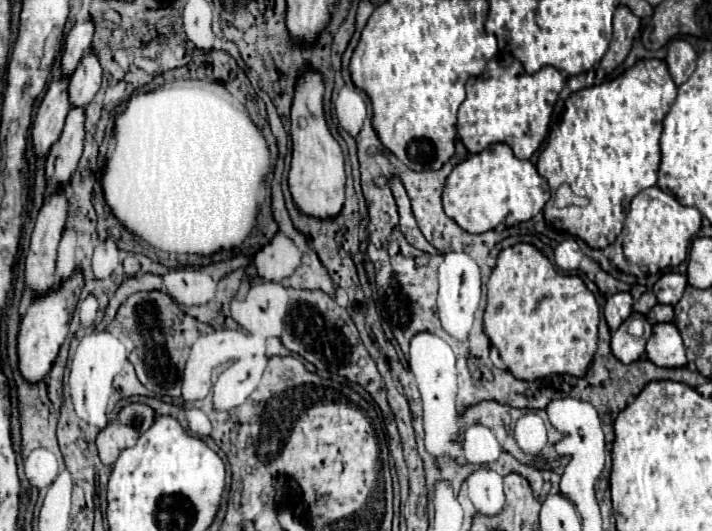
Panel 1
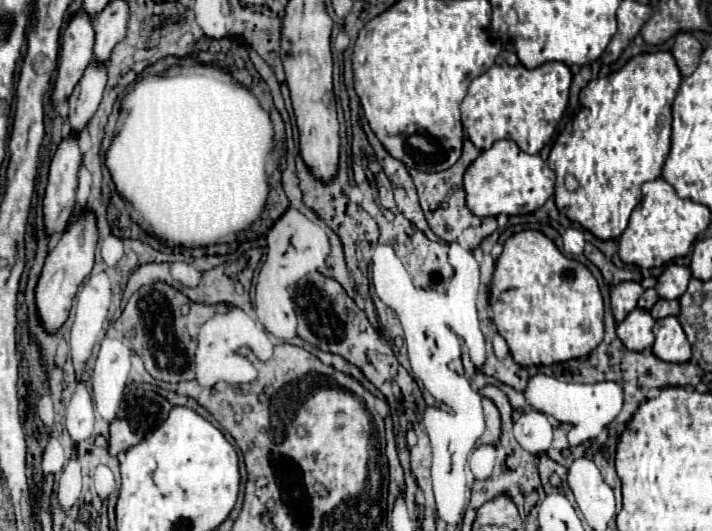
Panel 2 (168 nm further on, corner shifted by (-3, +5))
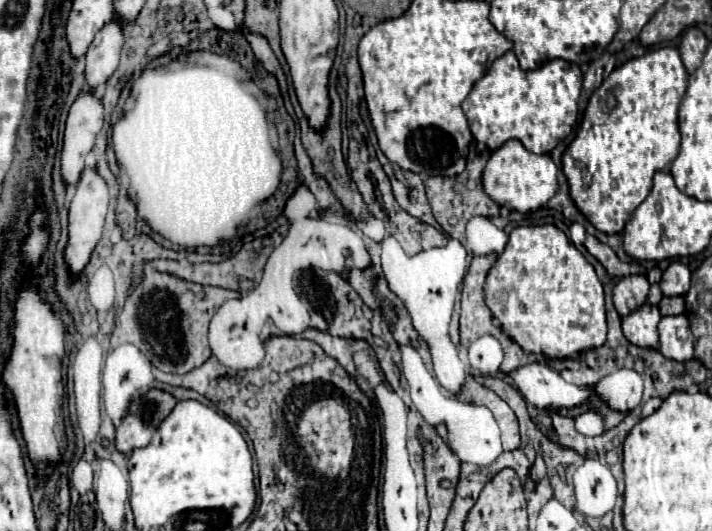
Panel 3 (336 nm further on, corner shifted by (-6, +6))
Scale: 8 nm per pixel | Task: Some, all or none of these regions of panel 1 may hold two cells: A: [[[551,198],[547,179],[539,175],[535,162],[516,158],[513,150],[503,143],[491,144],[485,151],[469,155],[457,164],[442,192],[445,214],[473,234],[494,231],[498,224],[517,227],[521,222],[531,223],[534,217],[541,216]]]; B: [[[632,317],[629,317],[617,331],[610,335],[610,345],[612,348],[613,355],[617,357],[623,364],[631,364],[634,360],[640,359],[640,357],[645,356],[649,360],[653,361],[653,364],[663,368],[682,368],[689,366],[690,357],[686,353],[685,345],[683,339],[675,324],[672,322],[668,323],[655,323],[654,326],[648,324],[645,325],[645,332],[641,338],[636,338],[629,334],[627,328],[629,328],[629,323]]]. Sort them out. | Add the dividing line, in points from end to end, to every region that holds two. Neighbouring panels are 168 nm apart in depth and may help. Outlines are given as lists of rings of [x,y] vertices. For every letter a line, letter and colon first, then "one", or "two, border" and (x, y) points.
A: one
B: two, border (652, 326), (651, 333), (645, 344), (645, 355)

